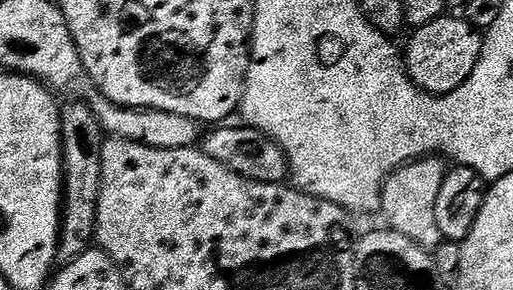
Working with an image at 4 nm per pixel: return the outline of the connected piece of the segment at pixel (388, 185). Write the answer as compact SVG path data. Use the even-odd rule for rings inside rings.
M428 155L396 169L388 177L380 194L380 210L387 219L388 228L405 235L430 253L443 242L440 229L437 227L435 207L446 174L446 162L437 155Z

